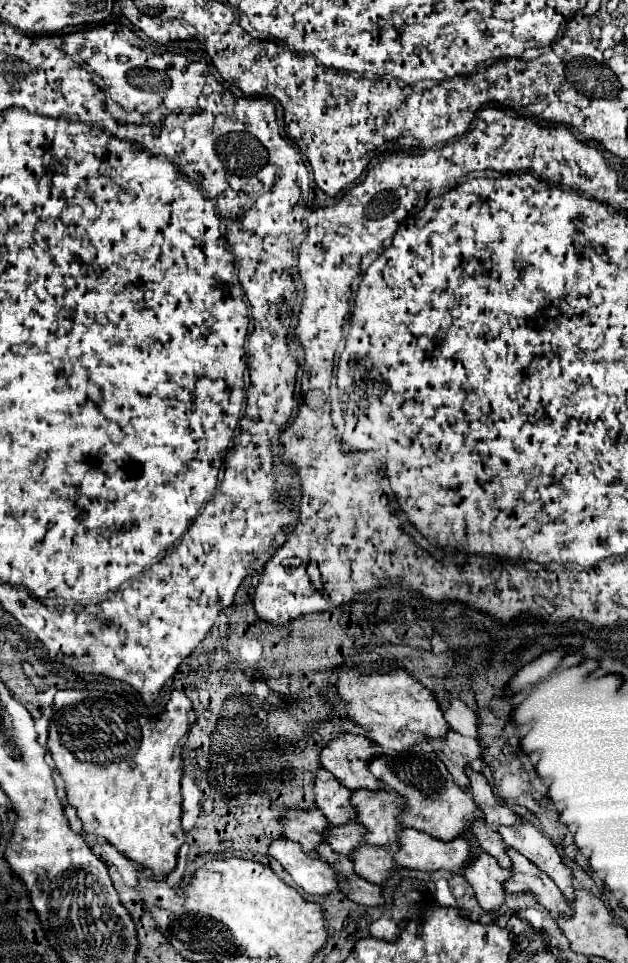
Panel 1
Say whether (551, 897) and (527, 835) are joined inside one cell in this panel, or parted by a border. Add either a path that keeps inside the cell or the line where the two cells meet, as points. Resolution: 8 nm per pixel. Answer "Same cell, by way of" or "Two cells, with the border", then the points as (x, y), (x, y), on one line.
Two cells, with the border (507, 847), (514, 848), (522, 856), (526, 856), (530, 862), (536, 864), (540, 870), (543, 870), (556, 883), (560, 892), (562, 892), (570, 904)

